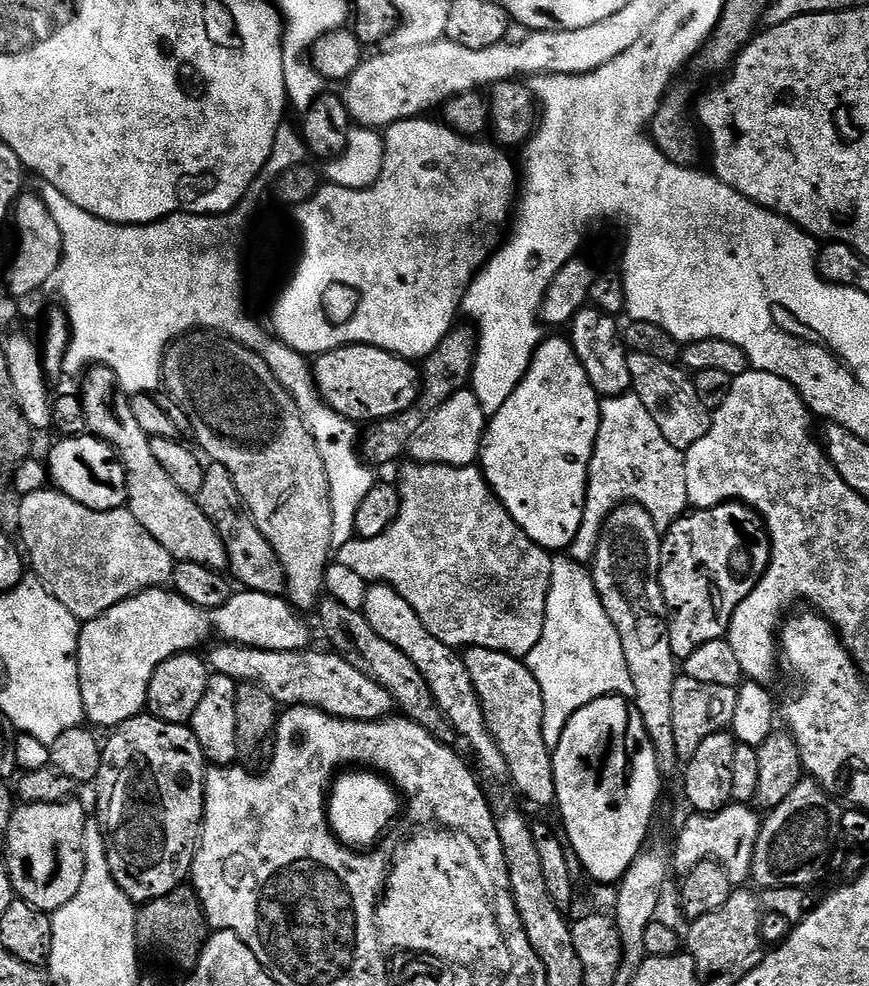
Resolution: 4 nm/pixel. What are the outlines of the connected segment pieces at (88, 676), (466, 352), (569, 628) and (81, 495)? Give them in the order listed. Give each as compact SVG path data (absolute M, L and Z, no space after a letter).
M163 587L149 588L147 592L126 598L118 602L118 606L110 606L110 610L106 610L98 618L87 621L80 629L80 641L75 655L87 723L97 724L92 725L97 729L115 730L130 718L141 715L148 703L148 687L154 670L158 670L158 666L162 666L162 662L170 658L200 650L196 648L203 649L215 632L220 635L221 641L229 644L240 644L243 648L257 648L270 652L303 652L311 645L308 643L312 640L312 632L304 621L307 619L297 612L284 596L258 594L247 590L237 593L237 596L236 593L229 595L227 602L220 608L209 610L186 602L186 598L179 596L175 590L165 590Z
M453 327L452 331L438 342L438 346L422 361L420 374L420 395L418 397L418 407L413 406L407 412L401 412L399 416L393 416L387 420L382 420L371 425L368 433L362 436L362 456L369 465L392 464L401 455L407 453L410 442L414 434L418 434L418 426L422 426L425 414L438 410L454 394L465 391L469 387L472 379L472 366L476 362L476 341L473 329Z
M564 554L553 559L542 638L538 638L538 646L530 650L526 663L542 690L542 738L550 750L558 746L562 730L566 730L566 722L570 722L570 718L582 710L582 706L603 696L634 697L634 682L626 666L626 654L622 654L622 638L618 638L618 630L614 630L614 622L610 622L598 598L591 571L581 561Z
M77 434L57 441L52 453L46 456L48 475L55 491L99 512L113 512L115 508L127 505L126 474L116 451L109 444L91 434Z

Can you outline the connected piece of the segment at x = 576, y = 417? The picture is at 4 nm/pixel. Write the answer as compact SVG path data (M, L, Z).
M560 334L553 340L545 339L536 348L532 360L528 363L526 374L521 378L520 384L512 391L512 396L502 402L502 406L494 413L491 413L484 430L484 441L480 444L478 467L483 472L492 495L497 496L502 506L514 518L514 522L523 532L534 541L539 548L544 548L550 554L560 554L571 549L574 538L584 521L584 503L586 502L586 490L588 489L588 467L590 458L594 454L594 442L598 438L598 426L600 425L601 397L597 396L594 386L590 386L590 378L586 378L586 370L582 370L582 362L578 362L578 354L572 348L571 339L560 337Z

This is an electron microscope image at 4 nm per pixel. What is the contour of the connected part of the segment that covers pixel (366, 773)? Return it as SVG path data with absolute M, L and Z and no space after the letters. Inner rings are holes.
M356 770L353 776L341 775L333 783L328 798L328 825L342 843L357 850L368 850L392 824L402 800L383 775L371 770ZM372 844L372 845L371 845Z

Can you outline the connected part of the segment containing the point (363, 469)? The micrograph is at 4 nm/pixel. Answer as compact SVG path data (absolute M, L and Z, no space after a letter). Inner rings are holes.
M283 351L272 368L276 372L279 387L296 402L296 409L303 420L307 433L315 442L315 450L322 459L322 466L326 471L327 484L330 486L330 504L333 515L333 537L331 544L333 551L339 551L342 546L355 537L354 519L358 507L376 483L373 469L362 463L358 445L360 430L353 421L346 420L332 408L325 405L316 391L315 377L311 369L305 365L305 357L299 353Z

